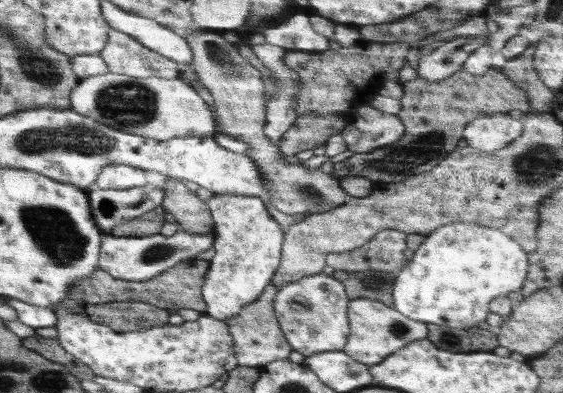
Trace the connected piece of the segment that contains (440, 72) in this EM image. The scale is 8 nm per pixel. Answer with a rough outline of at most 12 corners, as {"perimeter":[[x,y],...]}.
{"perimeter":[[487,36],[455,37],[418,63],[432,85],[462,70],[471,52],[493,42]]}

